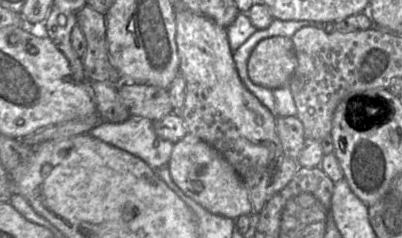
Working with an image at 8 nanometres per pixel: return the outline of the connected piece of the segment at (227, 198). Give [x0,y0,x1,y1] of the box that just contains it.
[167,133,253,220]

